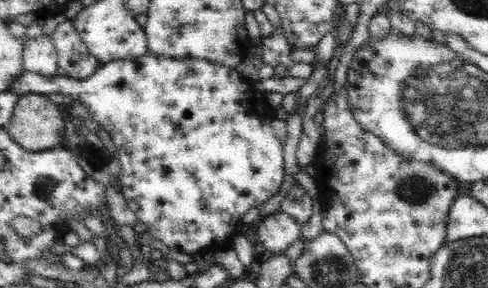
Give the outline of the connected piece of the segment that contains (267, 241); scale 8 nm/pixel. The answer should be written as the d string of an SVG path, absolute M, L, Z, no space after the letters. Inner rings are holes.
M283 210L266 215L254 227L257 241L274 254L284 252L295 239L301 236L301 224Z

